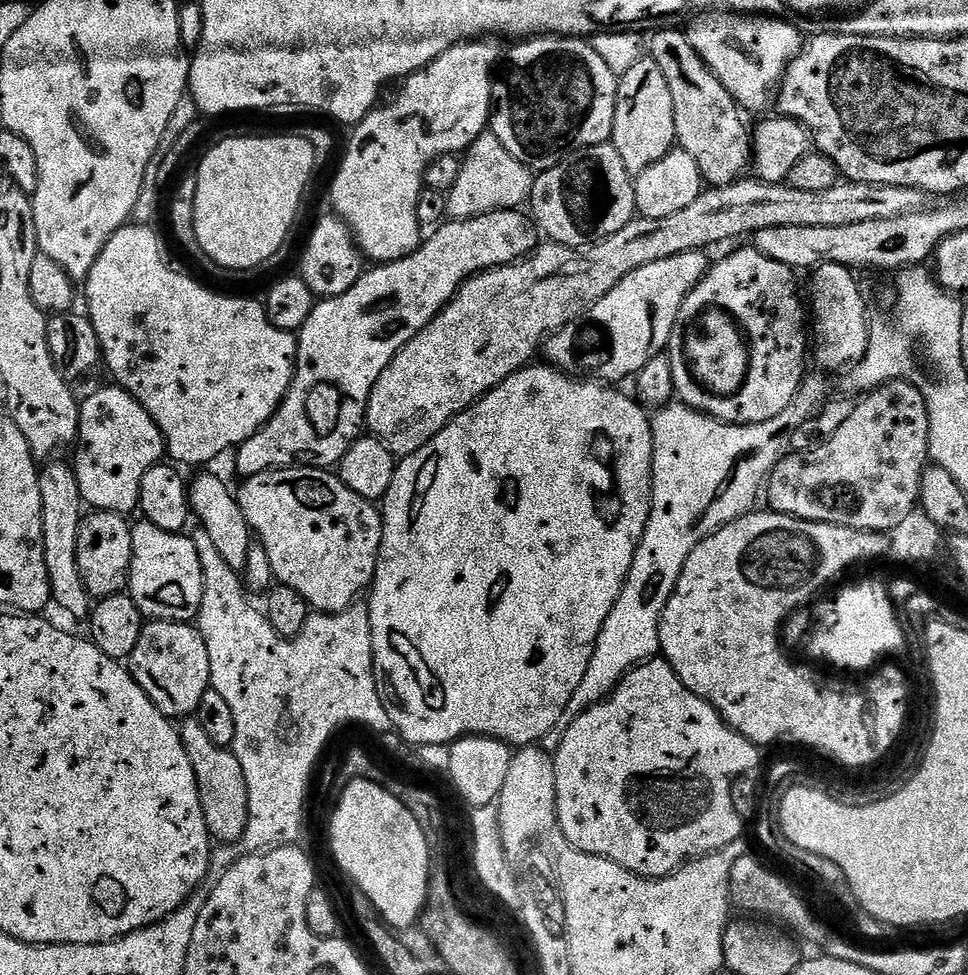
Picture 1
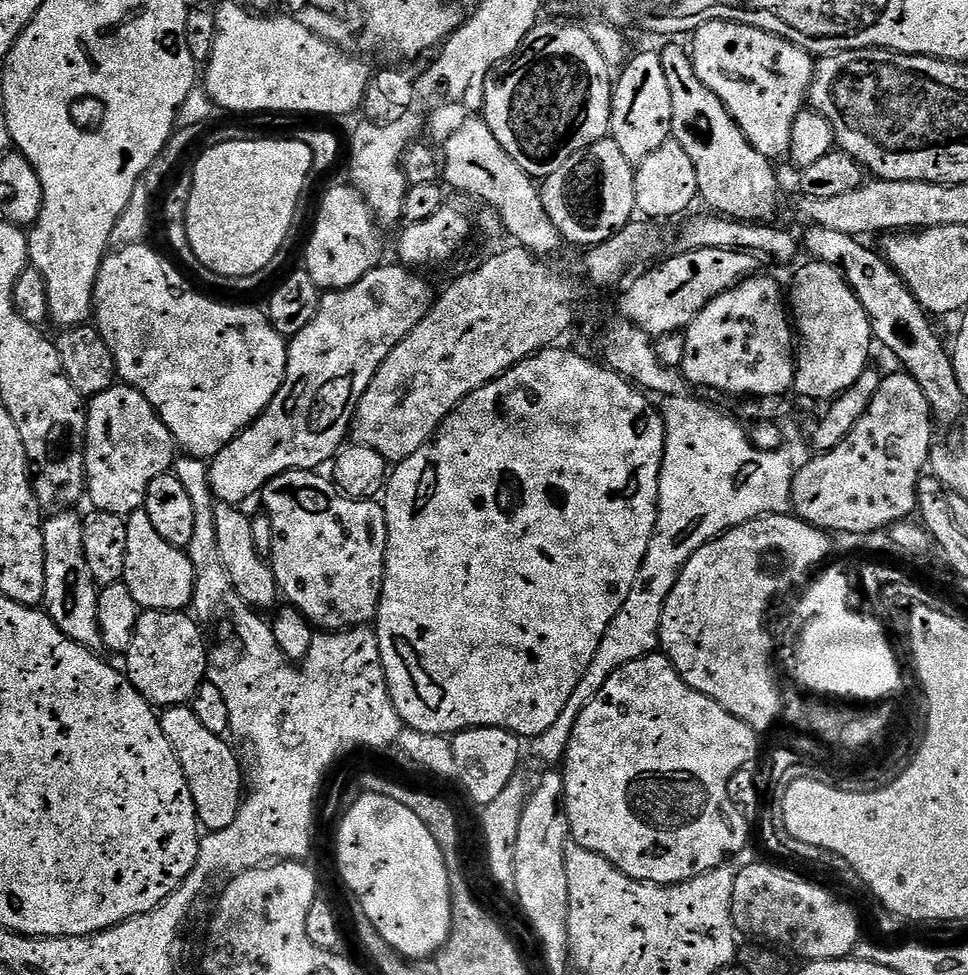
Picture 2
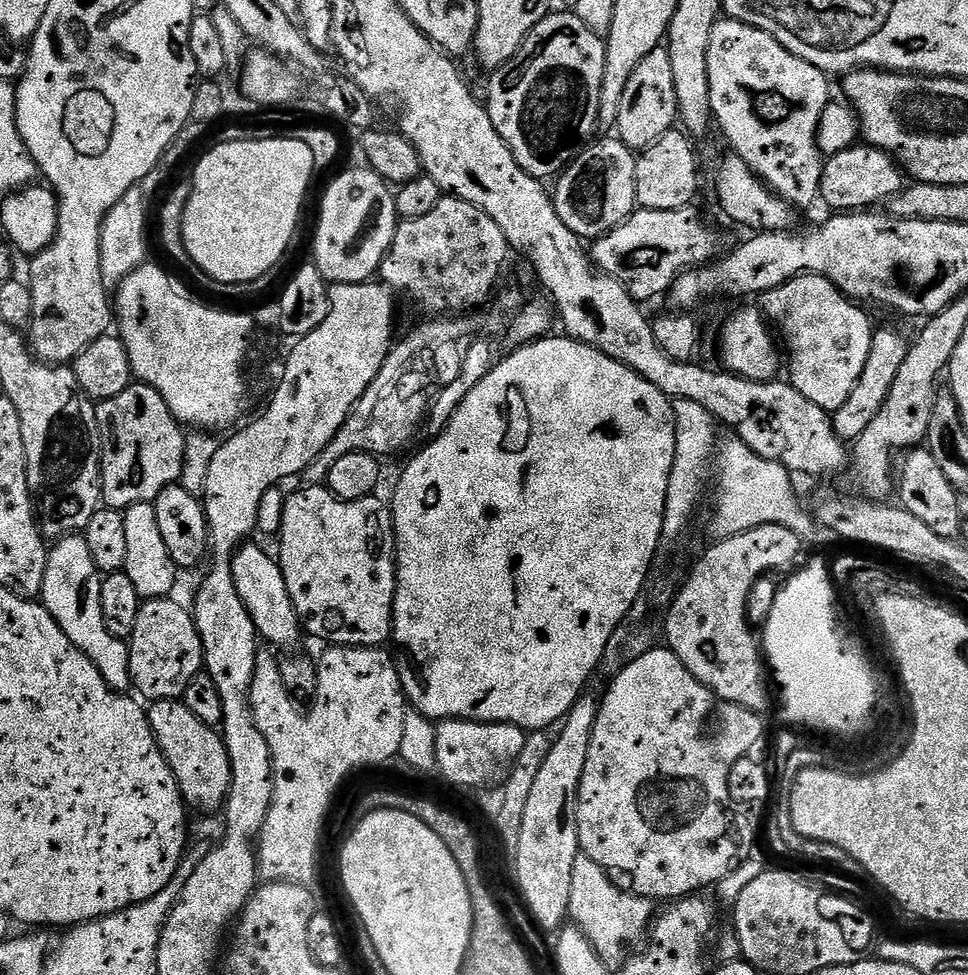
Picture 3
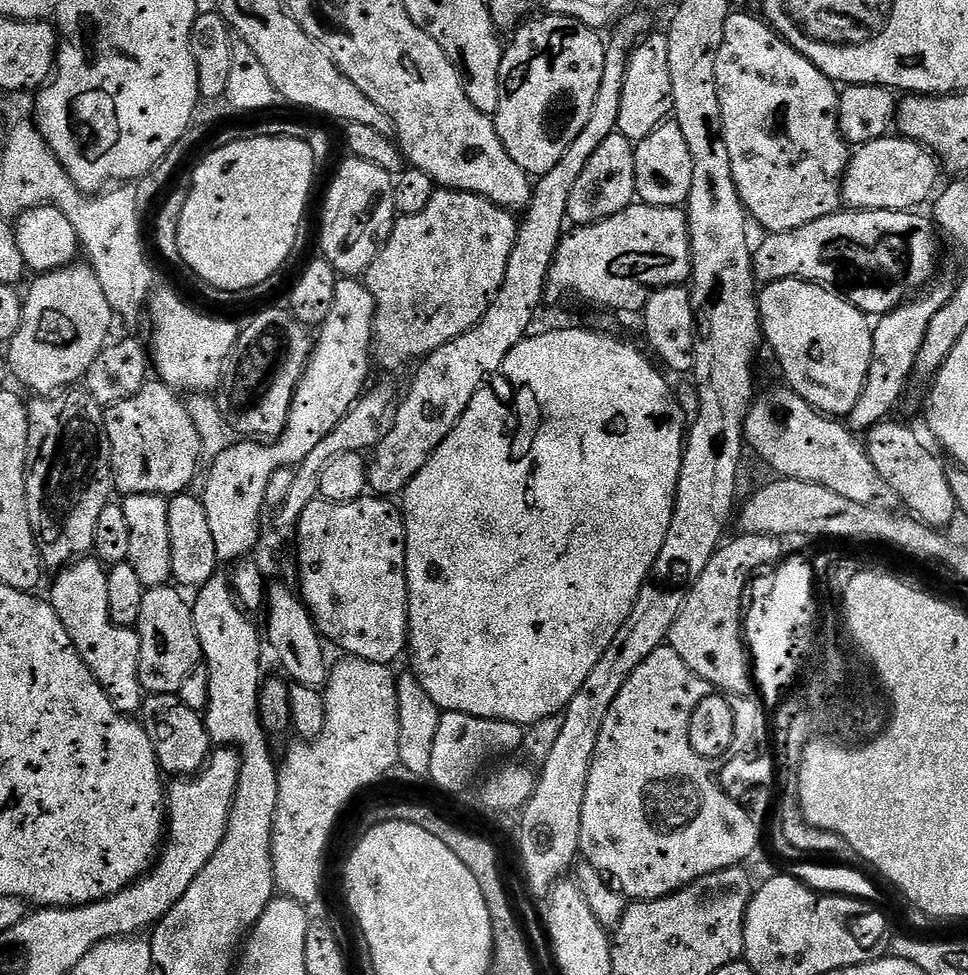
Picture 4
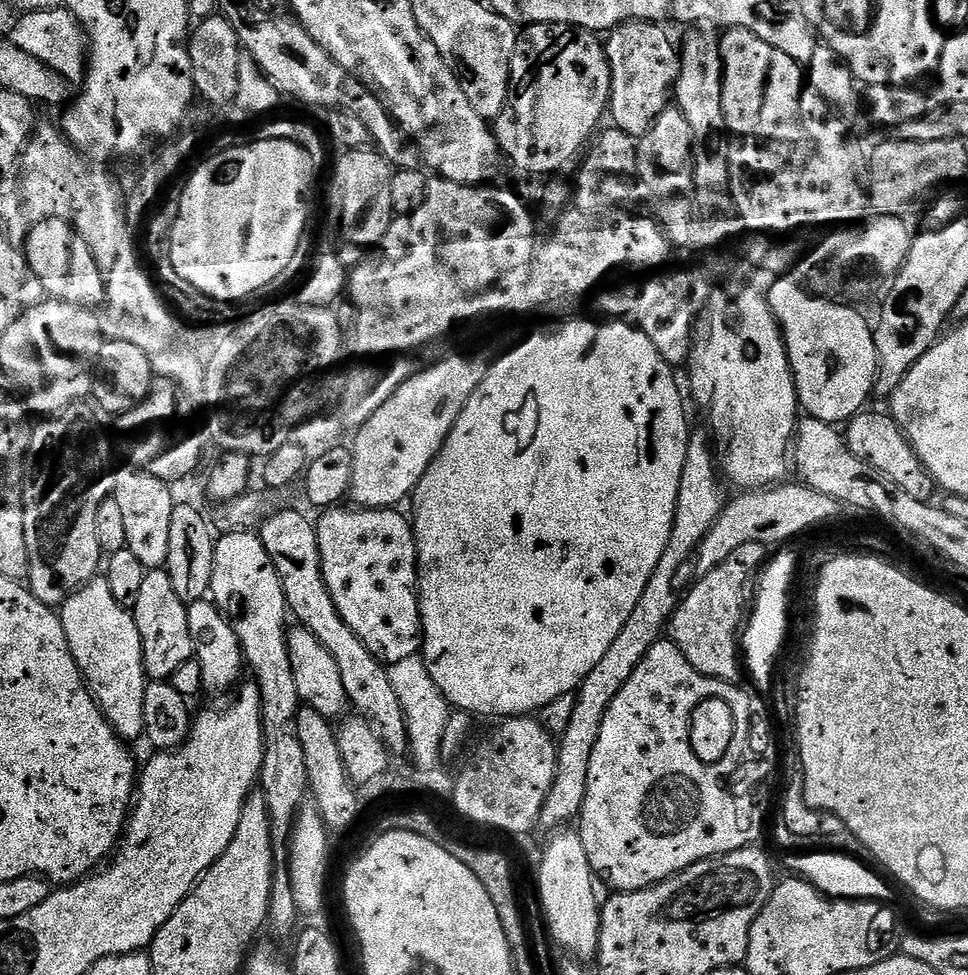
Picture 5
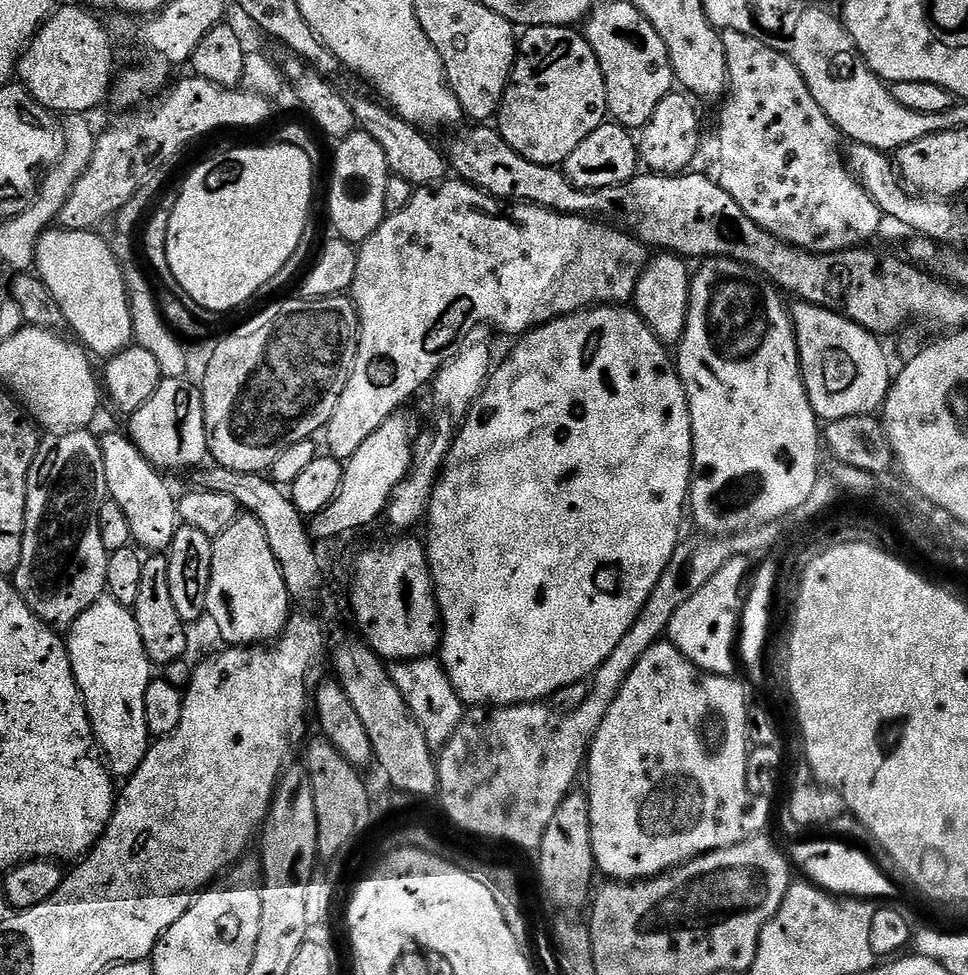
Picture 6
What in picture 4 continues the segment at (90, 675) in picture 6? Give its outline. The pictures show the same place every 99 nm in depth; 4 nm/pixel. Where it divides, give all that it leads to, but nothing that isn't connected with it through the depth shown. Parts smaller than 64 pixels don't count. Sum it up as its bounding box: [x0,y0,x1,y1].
[50,558,142,714]

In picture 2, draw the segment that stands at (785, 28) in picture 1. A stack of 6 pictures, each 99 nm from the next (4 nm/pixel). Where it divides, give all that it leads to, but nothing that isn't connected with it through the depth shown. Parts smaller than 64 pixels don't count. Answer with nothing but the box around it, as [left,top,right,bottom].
[690,20,814,161]

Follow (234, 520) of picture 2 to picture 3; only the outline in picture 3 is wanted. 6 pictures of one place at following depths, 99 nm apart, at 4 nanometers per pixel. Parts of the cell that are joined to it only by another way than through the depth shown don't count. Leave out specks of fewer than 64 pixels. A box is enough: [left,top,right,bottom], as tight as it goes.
[232,542,302,648]

